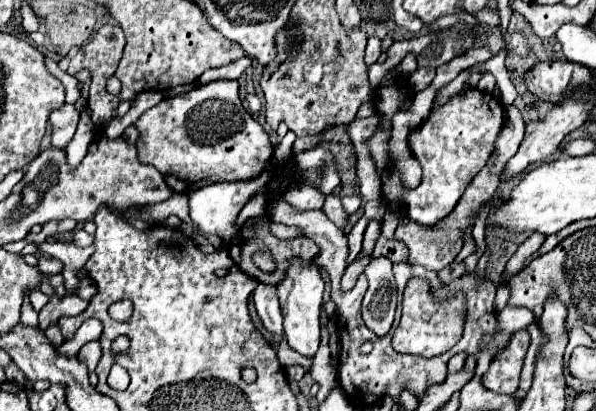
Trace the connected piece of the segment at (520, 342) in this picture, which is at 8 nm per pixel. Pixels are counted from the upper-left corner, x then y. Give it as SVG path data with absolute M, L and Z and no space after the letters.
M526 329L516 331L512 335L508 349L490 363L490 369L486 371L482 383L496 393L498 391L506 393L506 395L514 393L518 389L520 371L524 365L524 355L526 355L528 343L530 343L530 335L526 333Z

